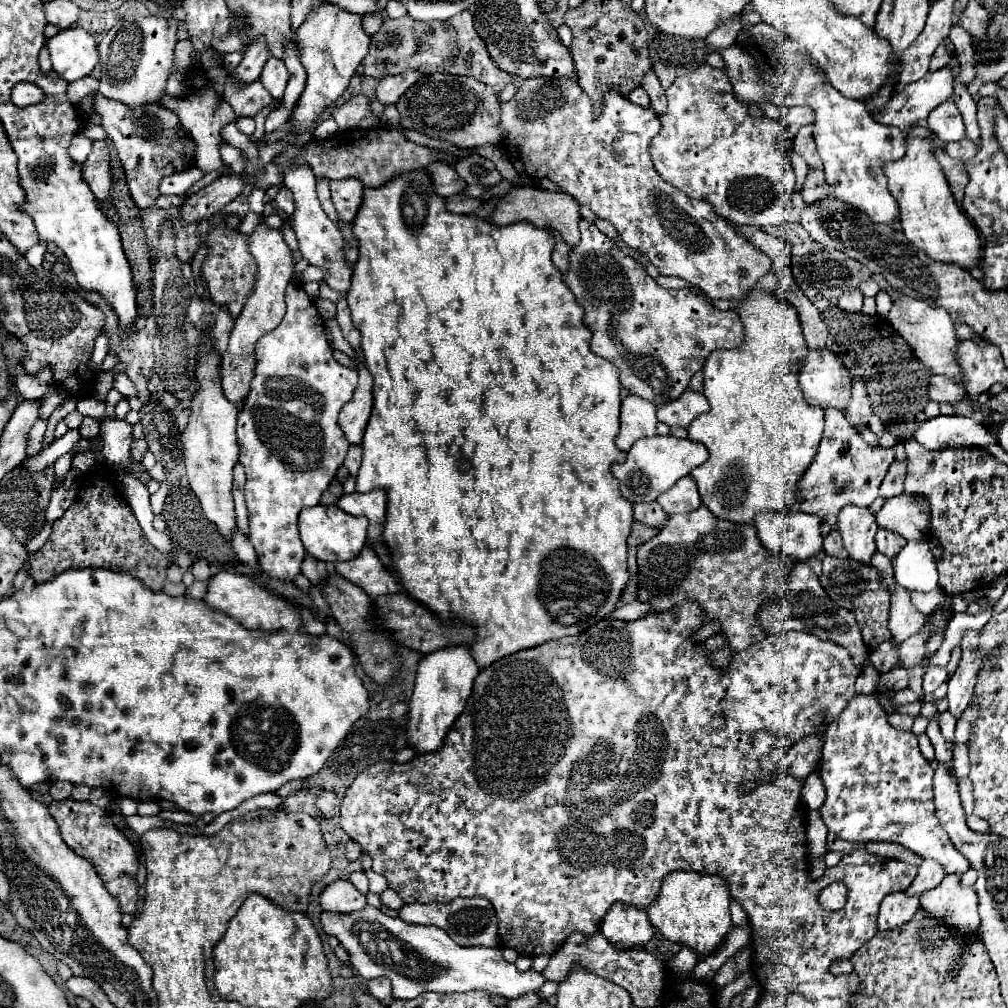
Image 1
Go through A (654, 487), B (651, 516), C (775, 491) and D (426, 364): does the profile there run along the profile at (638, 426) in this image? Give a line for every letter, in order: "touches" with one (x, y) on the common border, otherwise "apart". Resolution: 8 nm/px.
A: touches (640, 439)
B: apart
C: apart
D: touches (618, 430)

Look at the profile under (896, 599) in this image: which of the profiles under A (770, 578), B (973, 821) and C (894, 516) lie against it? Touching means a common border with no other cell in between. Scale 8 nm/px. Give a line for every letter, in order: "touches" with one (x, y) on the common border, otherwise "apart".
A: apart
B: apart
C: apart

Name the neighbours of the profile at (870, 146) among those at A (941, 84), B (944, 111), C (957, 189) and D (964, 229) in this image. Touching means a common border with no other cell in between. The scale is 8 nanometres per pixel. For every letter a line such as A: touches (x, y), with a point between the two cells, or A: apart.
A: touches (884, 123)
B: apart
C: apart
D: touches (886, 177)

